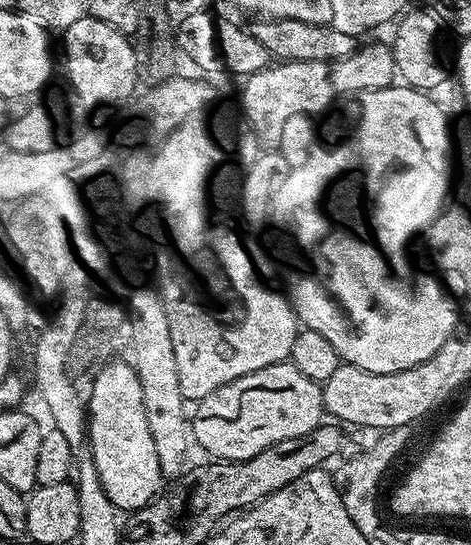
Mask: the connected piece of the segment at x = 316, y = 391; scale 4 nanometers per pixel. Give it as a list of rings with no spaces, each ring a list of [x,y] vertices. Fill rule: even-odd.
[[[289,363],[281,365],[269,365],[263,369],[252,371],[243,377],[237,377],[232,383],[221,385],[216,391],[212,391],[207,397],[203,397],[197,402],[194,415],[192,413],[192,437],[194,433],[194,441],[202,449],[207,449],[211,453],[211,458],[220,461],[247,461],[256,455],[260,455],[266,449],[273,449],[276,443],[287,441],[288,439],[296,439],[297,437],[306,437],[312,430],[318,428],[324,421],[324,410],[322,408],[322,390],[319,382],[308,379],[300,371],[296,371],[296,367]]]

